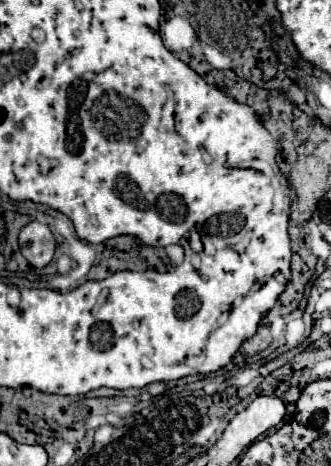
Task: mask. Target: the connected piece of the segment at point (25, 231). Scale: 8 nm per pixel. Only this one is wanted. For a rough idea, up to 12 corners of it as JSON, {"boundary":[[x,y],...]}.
{"boundary":[[30,222],[18,236],[22,256],[34,268],[54,258],[50,228]]}

